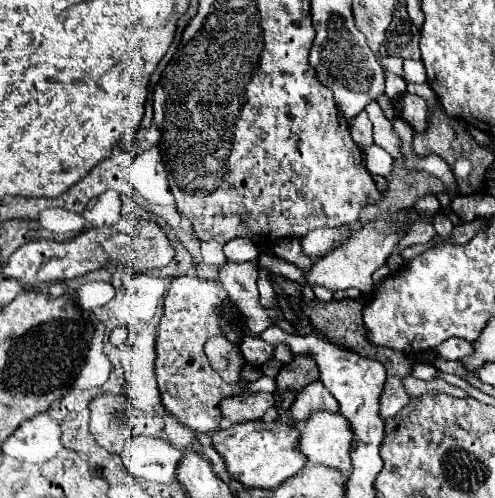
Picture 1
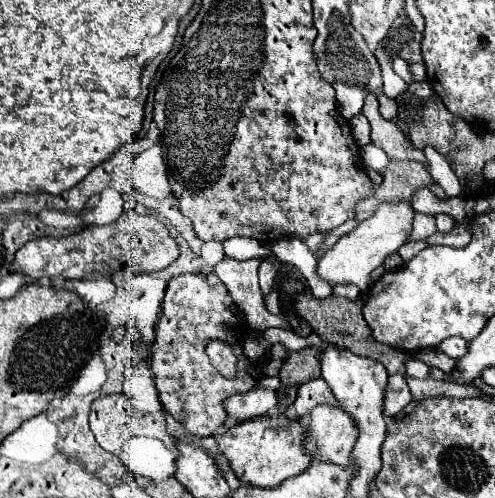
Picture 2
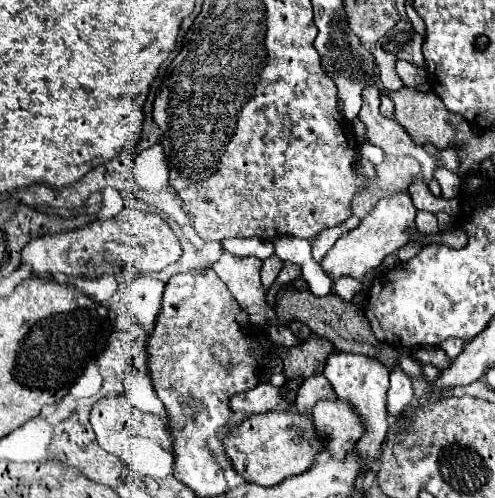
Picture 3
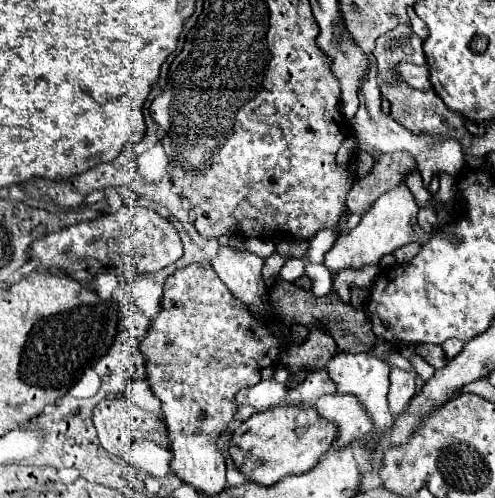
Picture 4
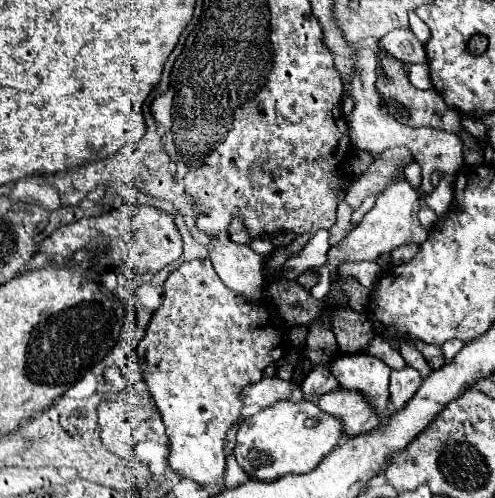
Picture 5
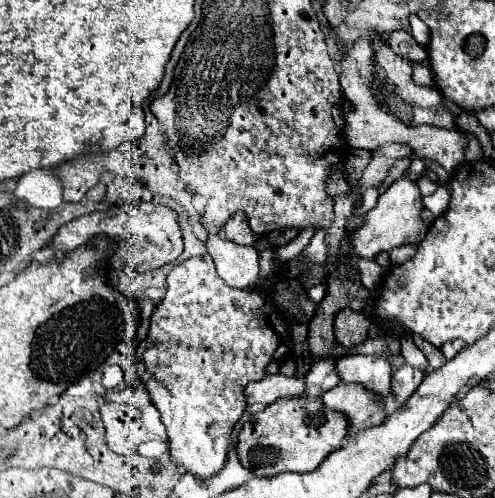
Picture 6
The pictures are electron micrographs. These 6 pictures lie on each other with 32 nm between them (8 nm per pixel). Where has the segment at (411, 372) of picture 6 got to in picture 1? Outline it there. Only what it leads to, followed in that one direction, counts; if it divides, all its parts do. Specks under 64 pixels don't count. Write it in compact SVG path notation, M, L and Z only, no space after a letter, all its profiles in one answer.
M388 376L382 396L380 396L380 418L396 416L400 408L404 408L404 402L408 402L408 394L402 386L402 380L398 376Z

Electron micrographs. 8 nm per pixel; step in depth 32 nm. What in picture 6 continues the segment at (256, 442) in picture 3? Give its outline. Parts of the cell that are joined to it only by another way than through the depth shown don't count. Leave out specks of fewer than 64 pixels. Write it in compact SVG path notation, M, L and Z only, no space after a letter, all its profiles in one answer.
M302 396L302 398L280 398L274 404L266 406L266 410L254 414L250 420L244 422L238 434L238 460L244 468L252 470L254 476L260 478L274 478L284 472L312 472L330 452L342 446L342 440L348 436L348 422L340 412L328 412L322 408L318 398Z

